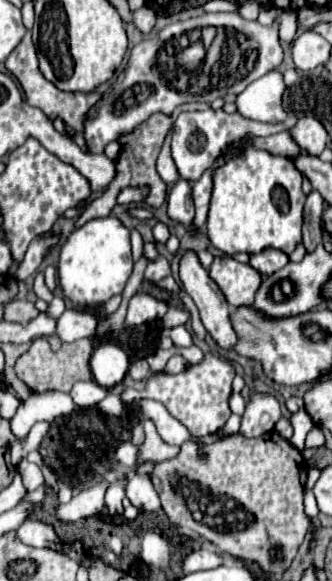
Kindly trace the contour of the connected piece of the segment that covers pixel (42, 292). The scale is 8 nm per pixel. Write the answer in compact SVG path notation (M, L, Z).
M38 274L36 280L34 280L34 292L36 292L38 298L42 298L42 300L46 300L46 302L50 302L50 300L54 298L54 294L46 288L46 284L44 284L44 276L42 276L42 274Z

